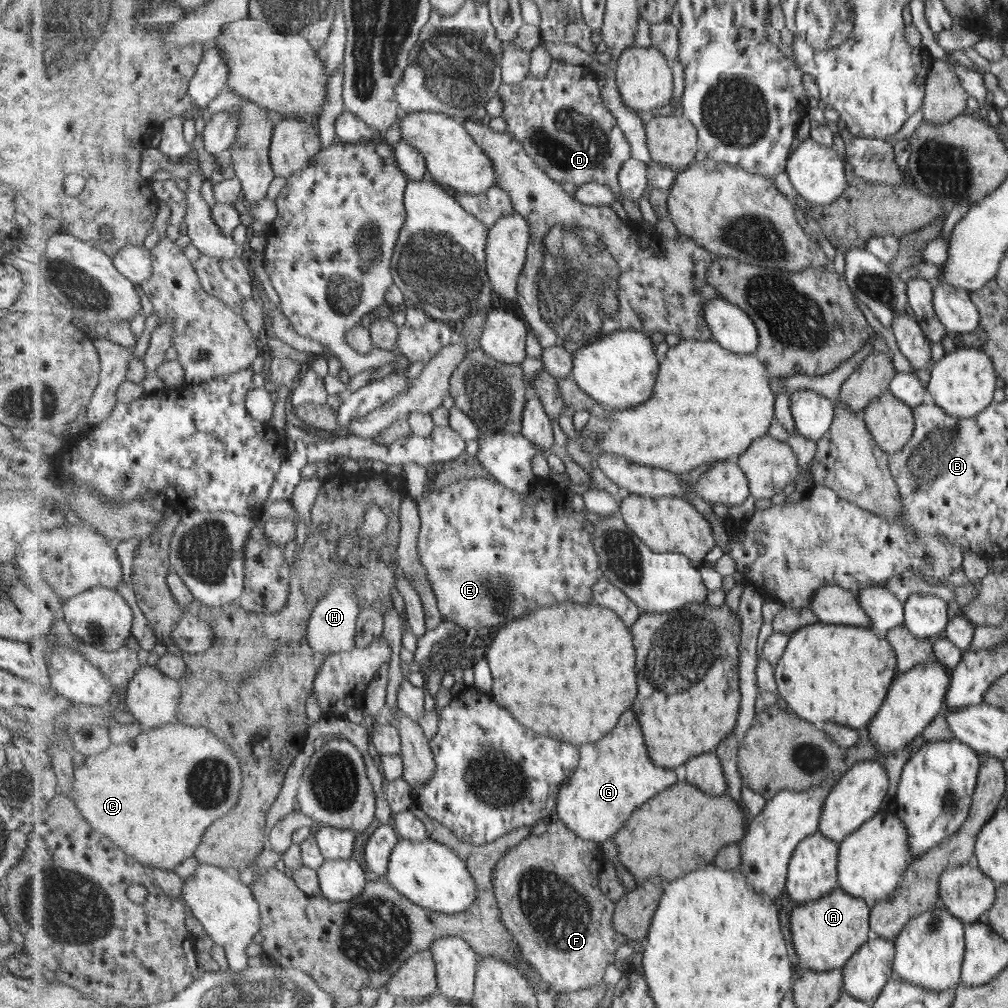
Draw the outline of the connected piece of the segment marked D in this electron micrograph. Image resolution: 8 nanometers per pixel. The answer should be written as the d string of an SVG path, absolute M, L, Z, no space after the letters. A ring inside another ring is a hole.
M561 59L552 62L544 77L528 76L525 80L508 85L505 82L498 90L503 104L502 117L507 121L507 132L525 147L527 154L558 183L572 182L581 186L596 182L615 191L621 202L625 196L620 187L620 170L632 157L632 145L624 130L620 129L616 116L604 103L602 88L589 66L570 65Z

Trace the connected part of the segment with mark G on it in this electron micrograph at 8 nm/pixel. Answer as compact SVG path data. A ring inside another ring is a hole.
M629 710L605 738L580 746L580 765L556 800L557 816L579 838L603 844L621 832L621 826L632 818L635 810L675 784L677 772L659 768L651 760L640 718Z

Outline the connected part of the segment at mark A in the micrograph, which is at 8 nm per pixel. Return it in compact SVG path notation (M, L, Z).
M841 890L795 907L791 913L792 944L803 971L827 972L841 969L874 937L870 917L872 905L864 898L854 897Z

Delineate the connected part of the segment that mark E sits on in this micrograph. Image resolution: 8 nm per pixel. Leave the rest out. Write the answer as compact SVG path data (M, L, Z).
M467 477L443 489L432 490L424 493L416 500L420 510L422 525L420 528L418 545L421 564L427 569L429 582L438 598L440 611L444 614L445 621L457 622L459 628L495 627L497 624L507 624L515 618L525 616L531 610L536 611L541 607L559 604L560 602L573 601L583 604L594 603L594 586L604 579L600 558L592 543L592 534L587 532L587 518L584 509L575 513L565 503L564 490L549 482L549 478L536 479L530 486L528 494L519 494L516 490L509 489L494 478Z

